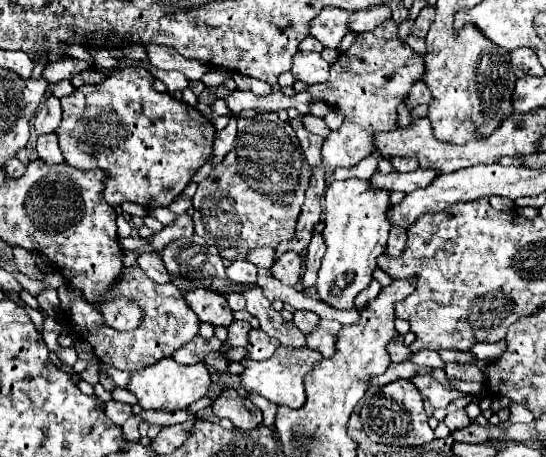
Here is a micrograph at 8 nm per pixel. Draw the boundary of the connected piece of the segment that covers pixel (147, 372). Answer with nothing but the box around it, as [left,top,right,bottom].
[126,358,210,412]

